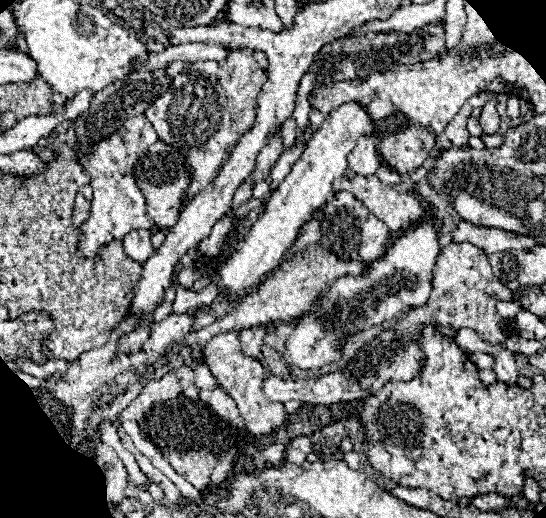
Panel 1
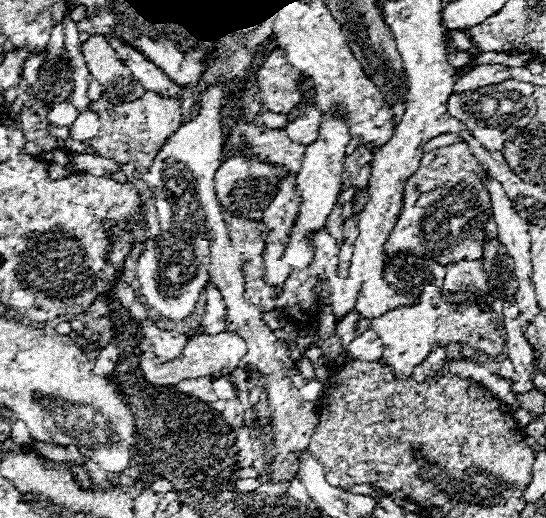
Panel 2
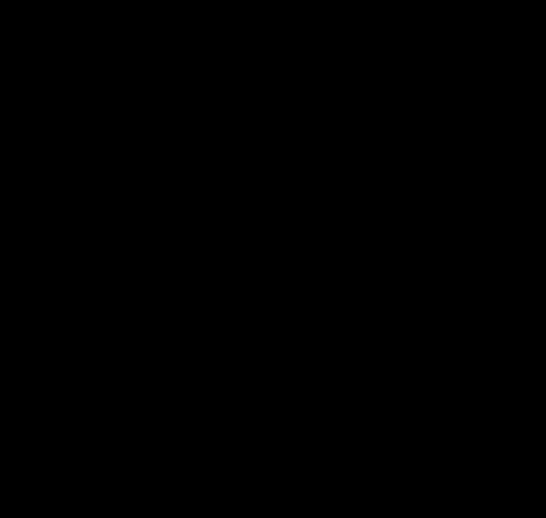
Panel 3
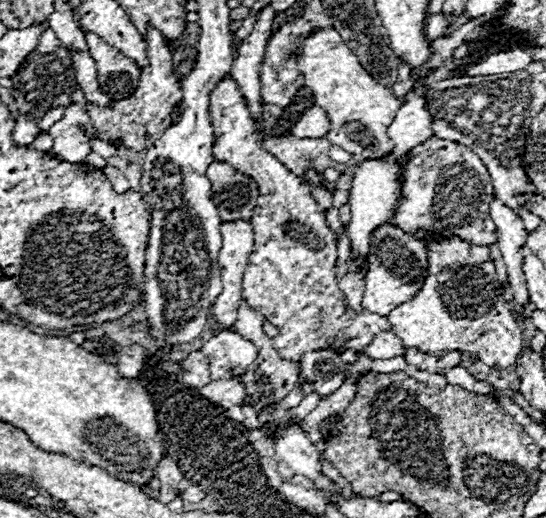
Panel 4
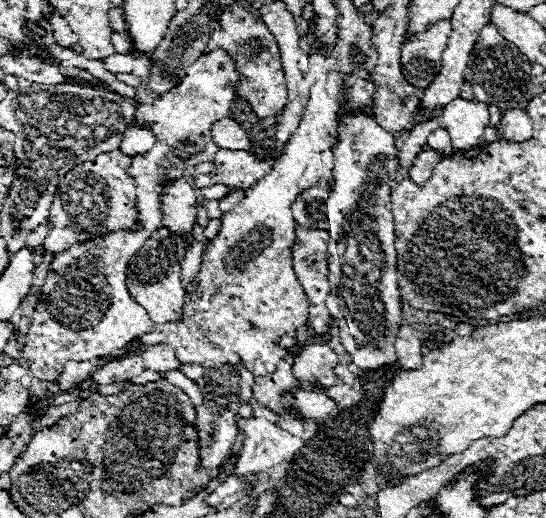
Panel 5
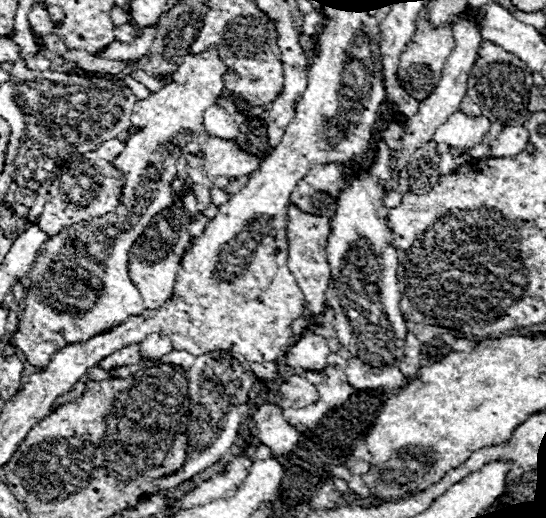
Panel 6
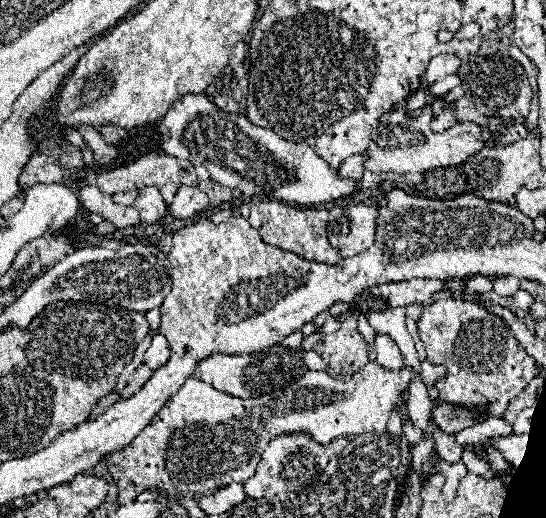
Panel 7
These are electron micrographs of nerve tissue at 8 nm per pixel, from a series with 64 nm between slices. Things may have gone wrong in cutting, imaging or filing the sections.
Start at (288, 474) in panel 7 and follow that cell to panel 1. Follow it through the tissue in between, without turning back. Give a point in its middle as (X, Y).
(210, 106)

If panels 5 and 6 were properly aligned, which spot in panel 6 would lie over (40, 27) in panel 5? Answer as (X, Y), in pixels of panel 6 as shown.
(37, 15)

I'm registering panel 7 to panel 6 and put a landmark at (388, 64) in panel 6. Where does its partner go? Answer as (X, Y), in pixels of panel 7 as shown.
(490, 200)

